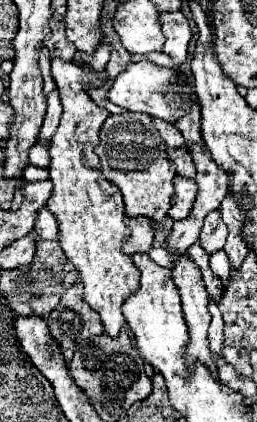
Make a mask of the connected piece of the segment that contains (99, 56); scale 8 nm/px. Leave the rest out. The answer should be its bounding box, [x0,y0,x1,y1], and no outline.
[81,45,114,70]

